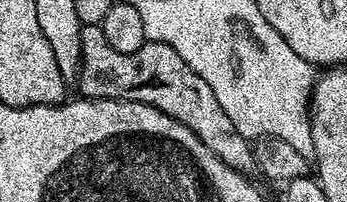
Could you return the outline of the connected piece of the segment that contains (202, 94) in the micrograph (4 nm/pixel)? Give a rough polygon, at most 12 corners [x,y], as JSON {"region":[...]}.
{"region":[[82,28],[76,86],[87,99],[152,105],[232,169],[251,140],[204,77],[167,43],[116,53]]}

